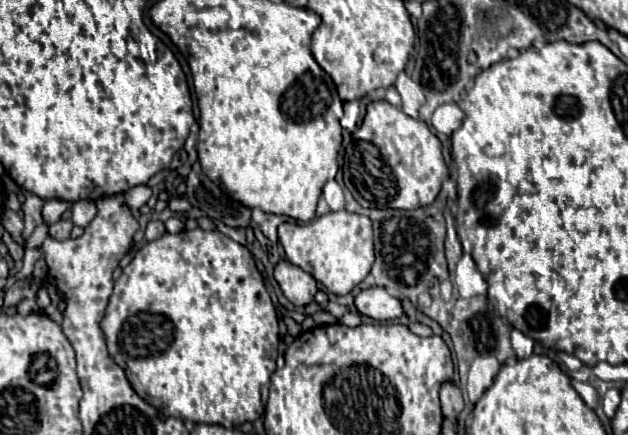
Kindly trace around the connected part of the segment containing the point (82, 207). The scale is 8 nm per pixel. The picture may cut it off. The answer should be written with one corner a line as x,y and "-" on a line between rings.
80,200
72,205
72,223
74,226
85,228
96,216
96,204
90,200

